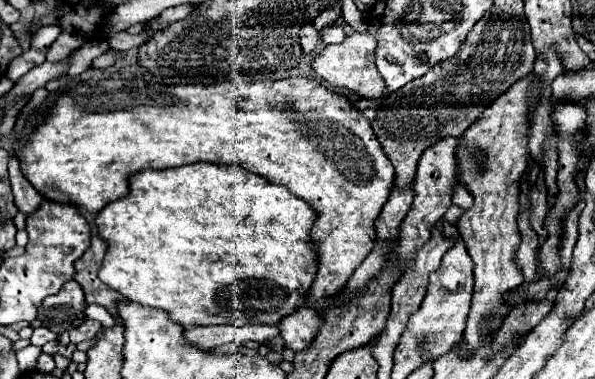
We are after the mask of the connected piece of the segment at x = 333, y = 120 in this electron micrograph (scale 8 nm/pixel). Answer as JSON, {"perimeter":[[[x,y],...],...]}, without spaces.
{"perimeter":[[[289,77],[289,79],[281,79],[281,81],[259,81],[259,83],[243,83],[243,81],[225,81],[221,85],[145,85],[141,81],[125,81],[125,79],[103,79],[97,83],[89,83],[89,85],[81,85],[75,87],[69,93],[59,95],[57,103],[49,109],[49,115],[39,121],[37,129],[31,133],[31,137],[25,143],[17,145],[17,157],[21,161],[21,167],[25,171],[25,177],[31,181],[31,185],[45,195],[51,201],[59,201],[59,203],[73,203],[89,213],[99,213],[107,203],[117,201],[121,197],[125,197],[129,193],[129,179],[143,171],[143,169],[167,169],[167,167],[181,167],[181,165],[189,165],[189,163],[197,163],[197,161],[207,161],[207,163],[229,163],[229,165],[241,165],[243,169],[251,171],[251,173],[259,173],[261,177],[269,179],[271,183],[281,183],[285,185],[293,195],[309,201],[313,205],[313,209],[319,213],[313,229],[311,229],[311,239],[313,245],[317,249],[319,255],[319,271],[317,277],[311,285],[311,291],[307,295],[307,299],[321,299],[323,295],[335,295],[337,291],[341,291],[347,283],[347,279],[353,275],[353,271],[361,265],[361,261],[369,255],[369,251],[373,249],[375,243],[375,219],[379,217],[381,209],[385,207],[385,201],[389,199],[389,191],[391,185],[395,181],[395,169],[389,161],[389,157],[385,155],[379,139],[375,137],[369,121],[365,119],[365,115],[355,109],[353,101],[345,95],[337,95],[329,89],[325,89],[321,83],[317,83],[315,79],[309,77]]]}

